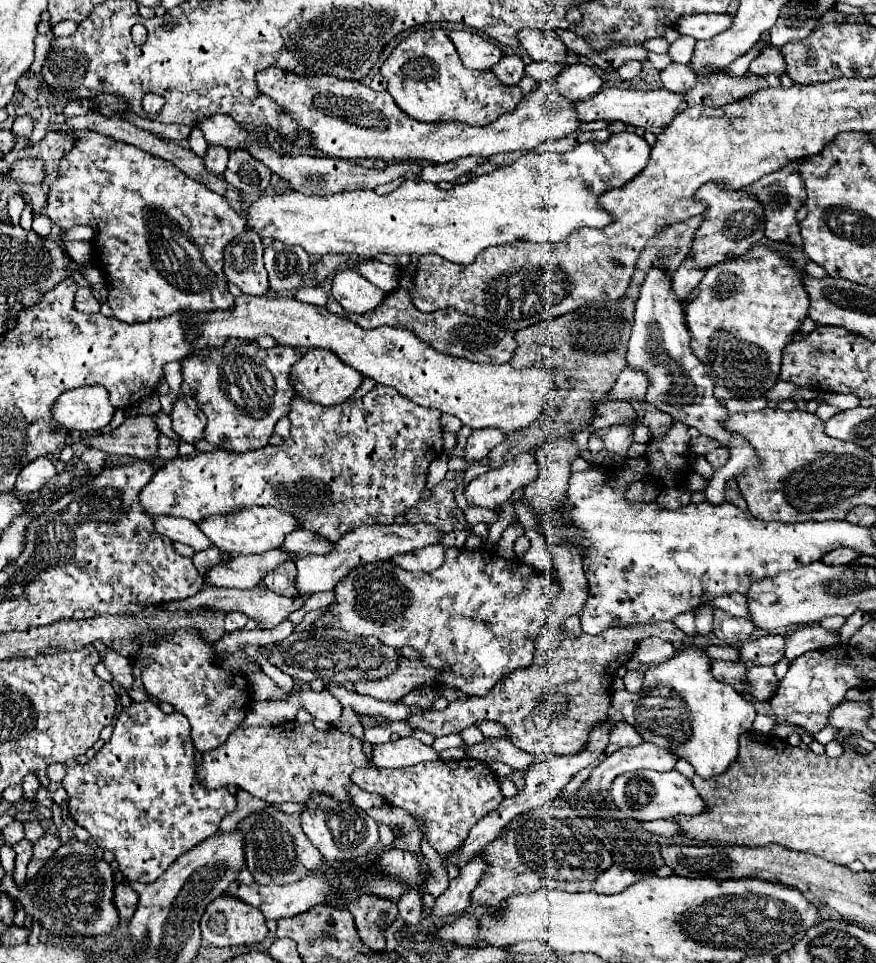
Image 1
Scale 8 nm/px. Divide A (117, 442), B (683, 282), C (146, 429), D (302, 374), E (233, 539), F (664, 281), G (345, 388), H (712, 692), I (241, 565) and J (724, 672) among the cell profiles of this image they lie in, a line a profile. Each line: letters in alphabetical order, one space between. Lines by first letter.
A C
B
D G
E
F
H
I
J

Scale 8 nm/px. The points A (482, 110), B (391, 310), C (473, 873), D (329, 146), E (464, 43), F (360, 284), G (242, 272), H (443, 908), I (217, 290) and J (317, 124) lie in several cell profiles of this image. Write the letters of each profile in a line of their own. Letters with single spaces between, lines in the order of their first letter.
A
B
C H
D J
E
F
G
I

